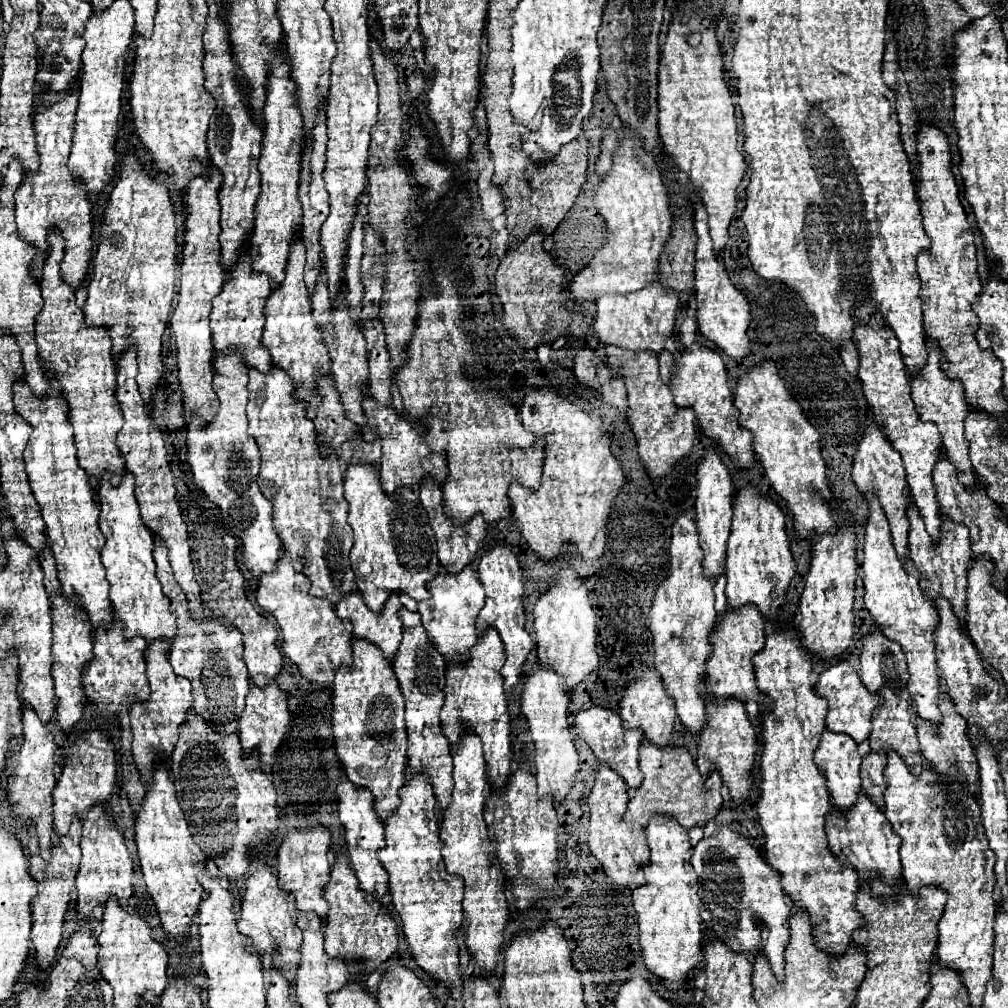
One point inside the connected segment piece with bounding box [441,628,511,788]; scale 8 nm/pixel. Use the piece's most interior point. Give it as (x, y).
(475, 696)

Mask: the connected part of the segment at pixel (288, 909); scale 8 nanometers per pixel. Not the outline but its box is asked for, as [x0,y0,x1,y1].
[239,858,301,984]

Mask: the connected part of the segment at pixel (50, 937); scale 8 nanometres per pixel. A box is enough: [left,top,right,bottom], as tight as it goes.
[31,834,81,968]

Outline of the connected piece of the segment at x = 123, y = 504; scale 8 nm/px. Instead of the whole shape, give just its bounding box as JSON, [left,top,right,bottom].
[99,468,175,642]

